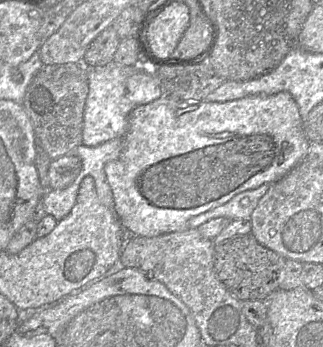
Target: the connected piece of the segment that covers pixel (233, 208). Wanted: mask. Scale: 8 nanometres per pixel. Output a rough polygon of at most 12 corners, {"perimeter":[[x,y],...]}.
{"perimeter":[[270,185],[236,194],[228,202],[190,218],[187,227],[217,217],[249,219]]}

